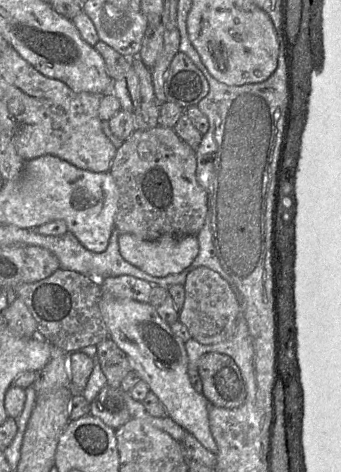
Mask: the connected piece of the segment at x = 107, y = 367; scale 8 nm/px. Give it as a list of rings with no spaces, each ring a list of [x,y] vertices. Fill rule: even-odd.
[[[108,336],[97,344],[97,358],[107,385],[120,388],[122,380],[132,370],[128,355]]]

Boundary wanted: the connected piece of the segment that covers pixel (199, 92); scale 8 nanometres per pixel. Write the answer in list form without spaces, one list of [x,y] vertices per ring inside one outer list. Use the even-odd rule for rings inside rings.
[[[179,51],[165,74],[166,102],[173,102],[187,109],[196,106],[208,91],[209,85],[203,73],[185,53]]]

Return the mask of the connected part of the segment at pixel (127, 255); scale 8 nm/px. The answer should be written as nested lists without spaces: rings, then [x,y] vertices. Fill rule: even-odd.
[[[121,233],[118,244],[126,261],[156,277],[182,272],[192,264],[199,251],[197,235],[165,235],[156,240],[143,240]]]

